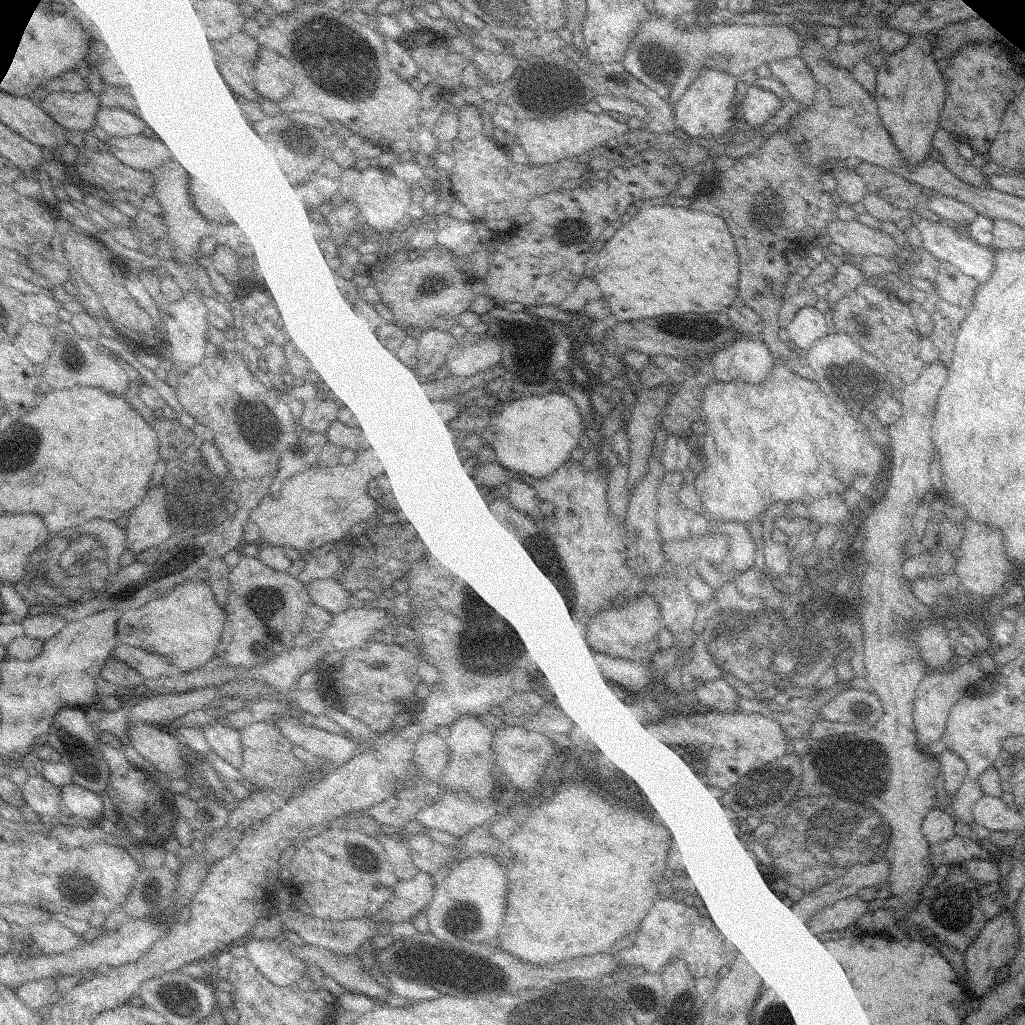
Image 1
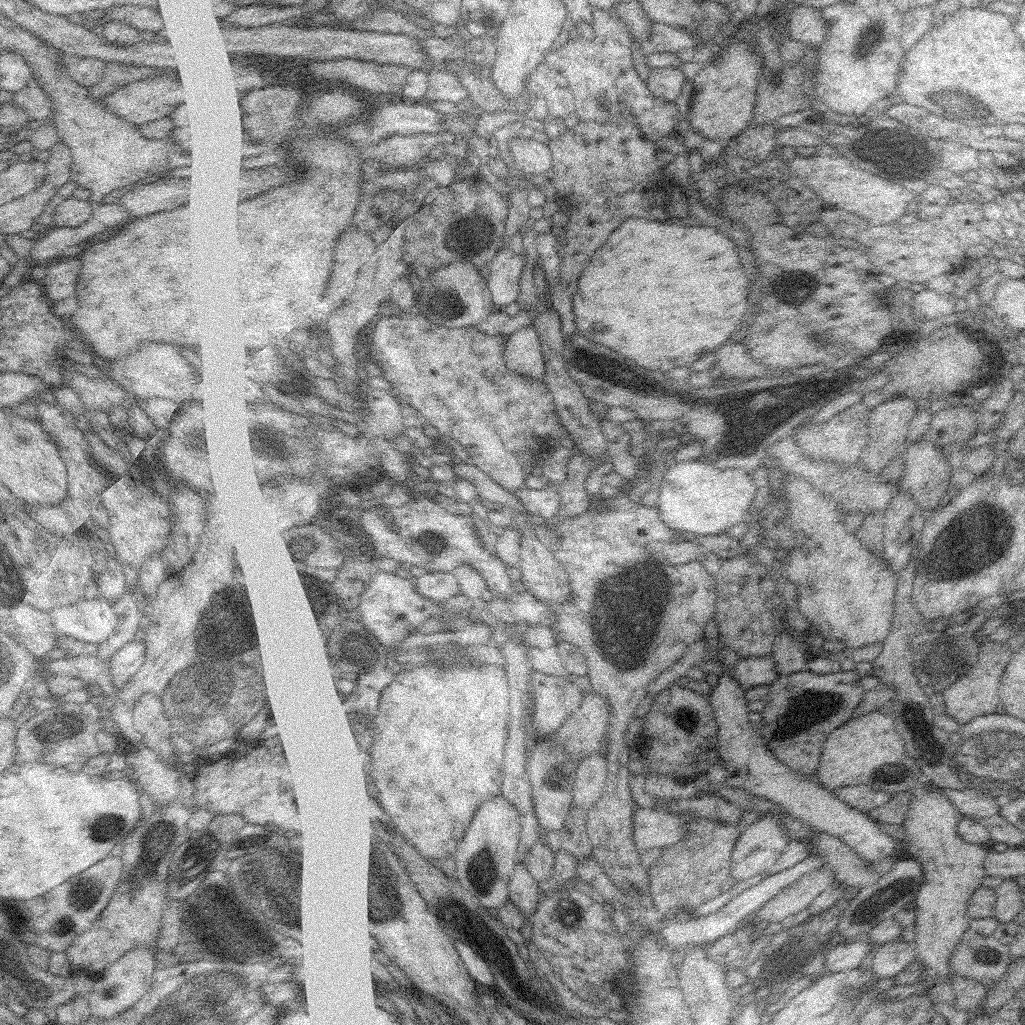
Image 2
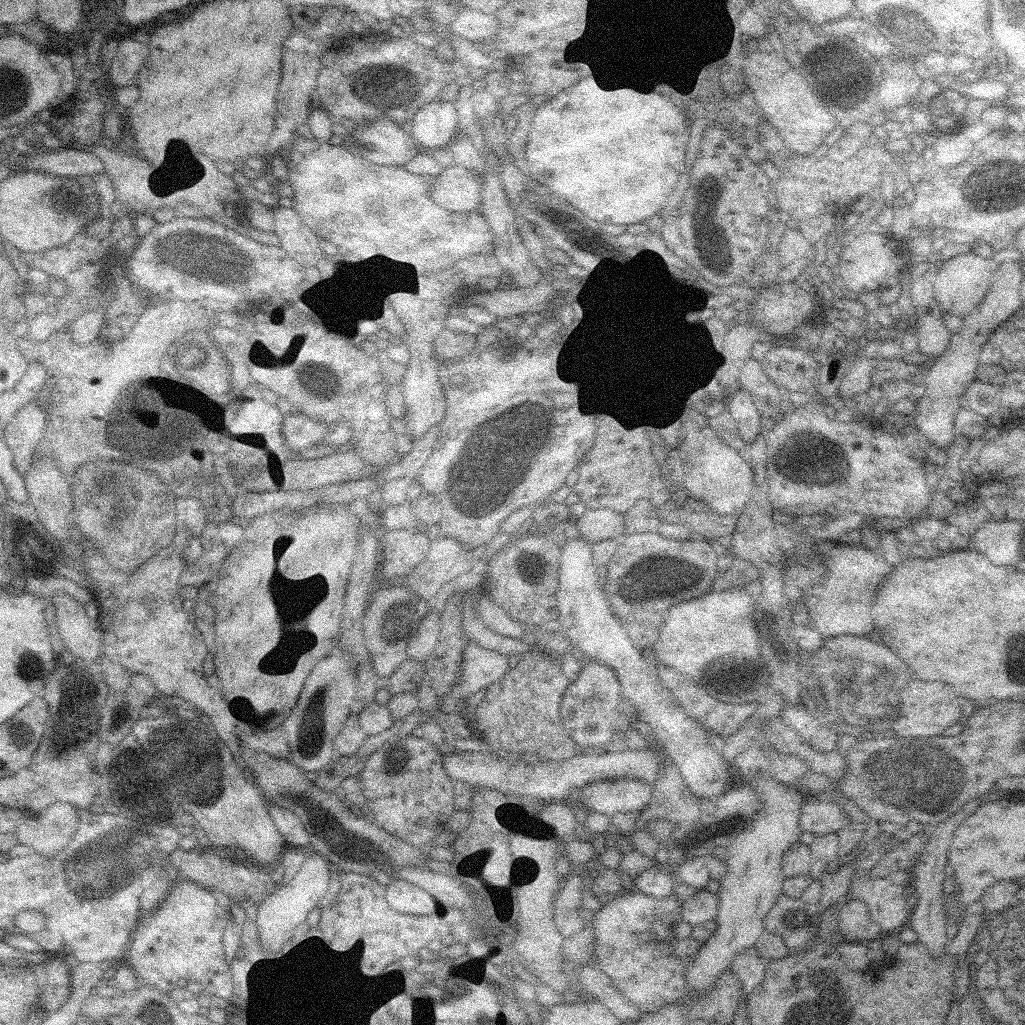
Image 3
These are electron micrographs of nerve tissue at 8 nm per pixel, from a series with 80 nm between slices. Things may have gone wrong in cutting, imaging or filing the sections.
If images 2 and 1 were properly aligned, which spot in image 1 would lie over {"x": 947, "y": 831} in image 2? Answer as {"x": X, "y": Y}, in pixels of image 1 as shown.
{"x": 52, "y": 662}

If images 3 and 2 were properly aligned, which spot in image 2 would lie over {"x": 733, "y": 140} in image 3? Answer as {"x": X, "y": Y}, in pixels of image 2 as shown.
{"x": 804, "y": 237}

